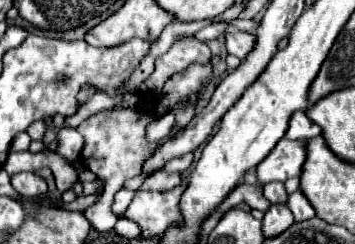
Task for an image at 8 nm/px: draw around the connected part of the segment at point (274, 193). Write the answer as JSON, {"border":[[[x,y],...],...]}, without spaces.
{"border":[[[268,182],[268,184],[264,184],[262,188],[264,188],[264,196],[266,196],[270,202],[286,202],[286,198],[288,198],[282,182]]]}

